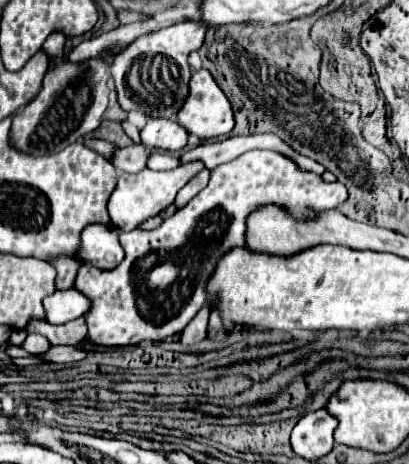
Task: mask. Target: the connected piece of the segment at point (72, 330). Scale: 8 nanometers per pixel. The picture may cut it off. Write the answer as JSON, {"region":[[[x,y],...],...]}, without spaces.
{"region":[[[33,320],[29,326],[25,326],[25,332],[37,332],[43,334],[53,346],[55,344],[79,344],[87,336],[87,324],[85,320],[67,322],[63,326],[53,326],[49,322]]]}

